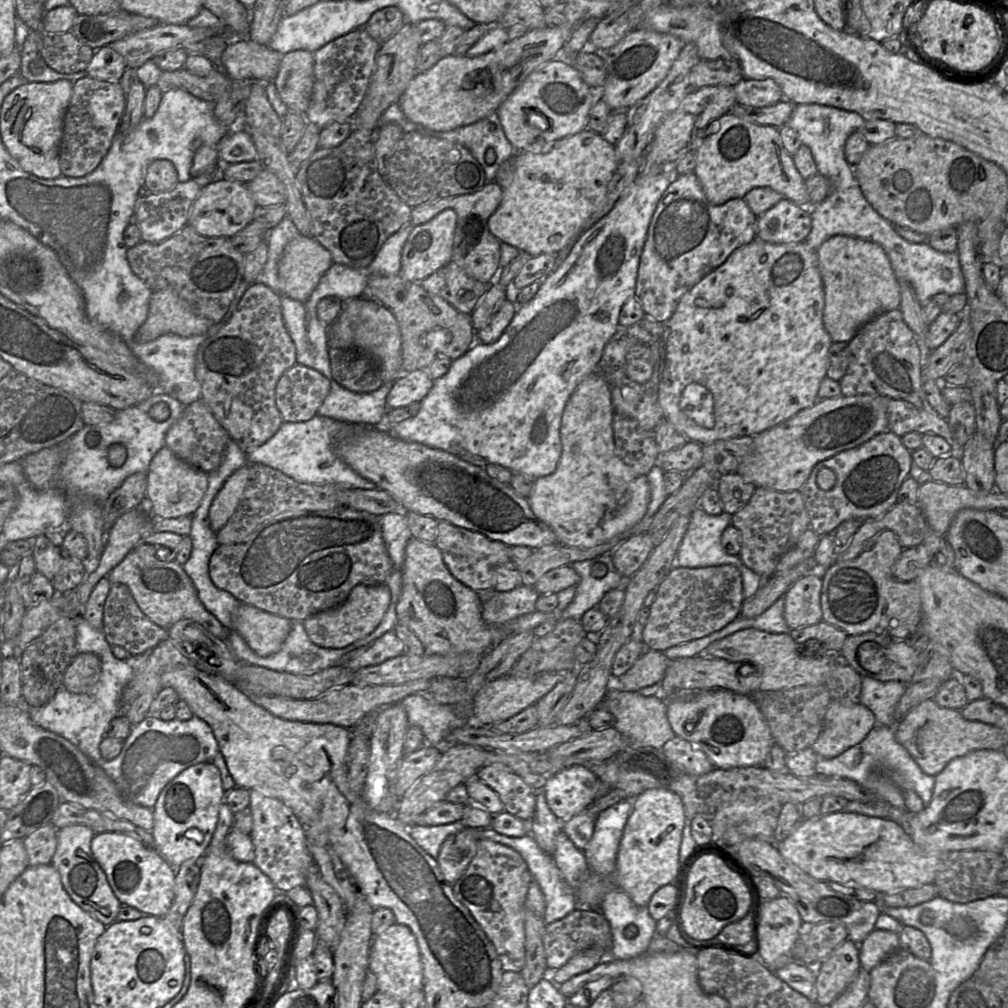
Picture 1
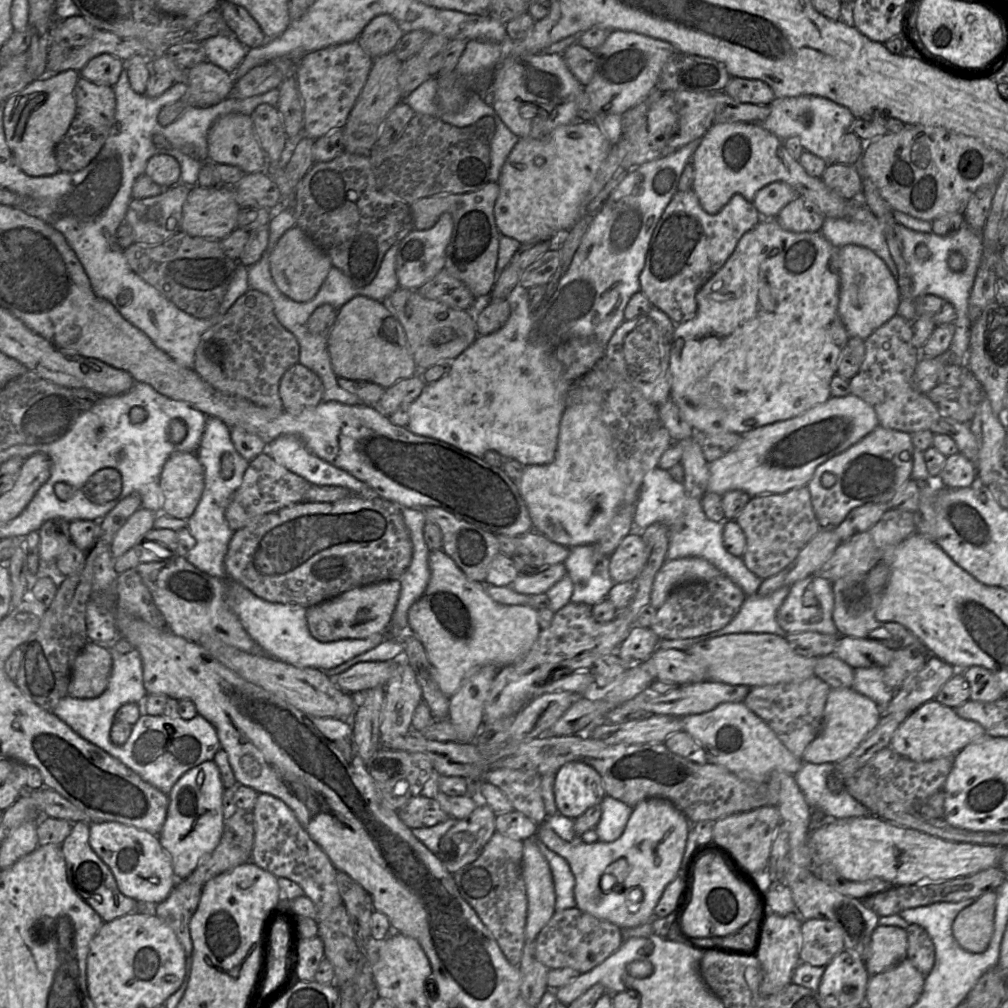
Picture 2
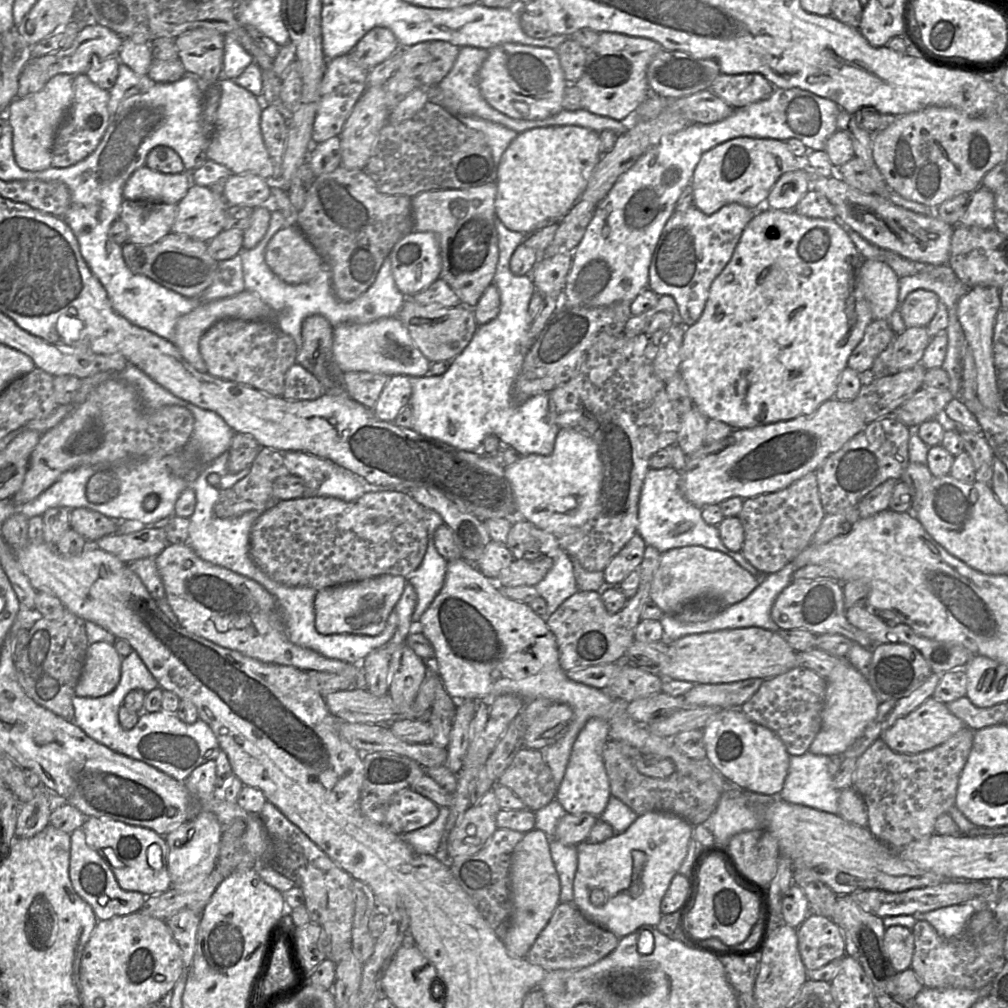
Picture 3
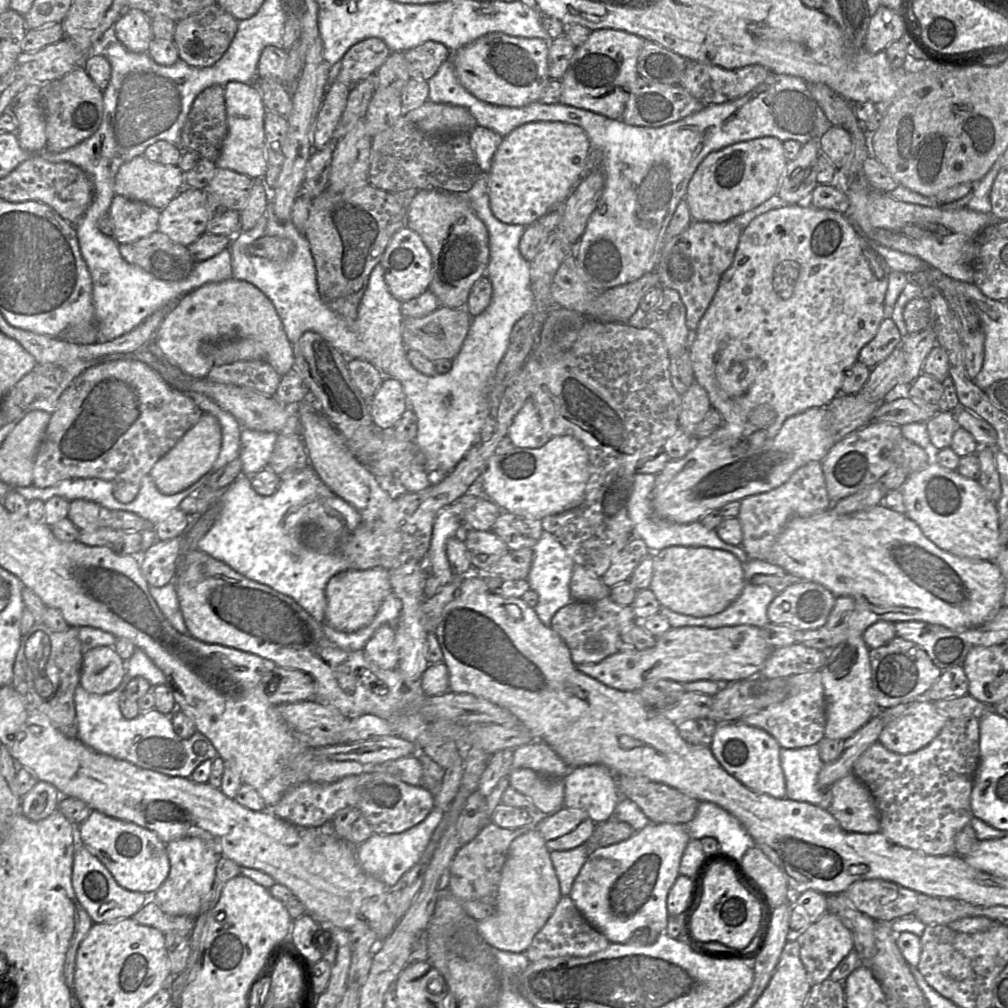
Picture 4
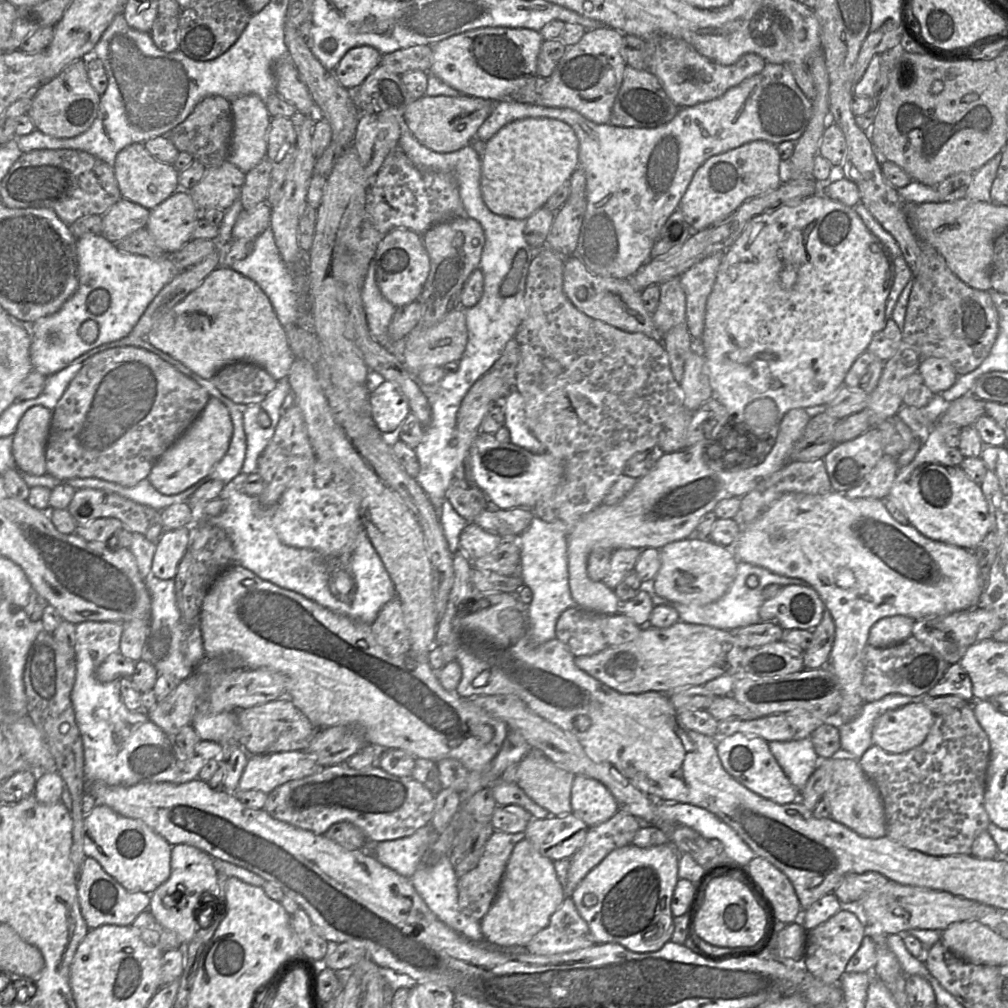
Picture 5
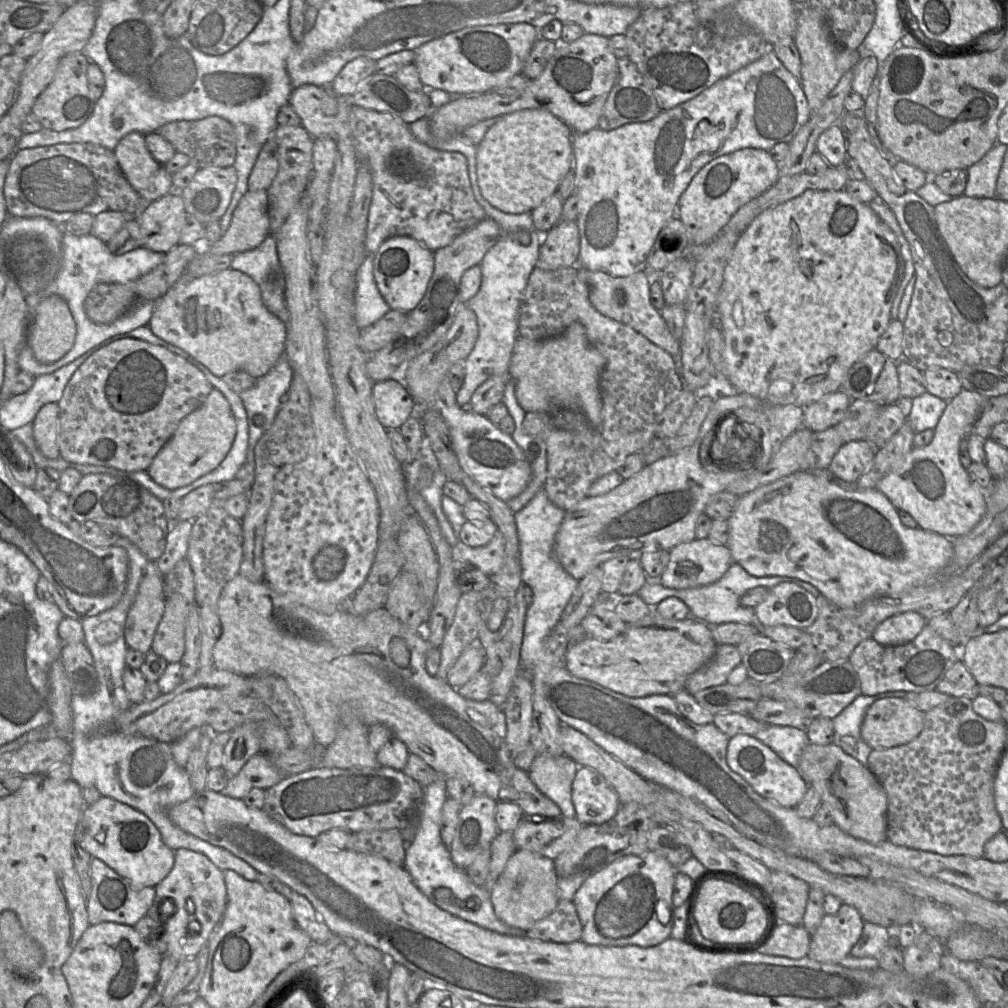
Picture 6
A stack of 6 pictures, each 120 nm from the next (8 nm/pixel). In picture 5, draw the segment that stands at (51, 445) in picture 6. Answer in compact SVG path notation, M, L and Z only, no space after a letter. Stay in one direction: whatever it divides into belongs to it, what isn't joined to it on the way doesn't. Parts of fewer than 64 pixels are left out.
M44 406L29 408L20 419L13 435L12 455L21 473L46 474L45 450L52 411Z

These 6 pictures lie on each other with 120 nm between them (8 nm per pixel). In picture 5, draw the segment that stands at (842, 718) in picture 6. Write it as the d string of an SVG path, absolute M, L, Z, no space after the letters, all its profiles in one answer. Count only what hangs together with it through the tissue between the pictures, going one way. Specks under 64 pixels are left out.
M888 694L877 701L864 702L854 719L838 726L841 748L839 752L843 753L843 756L859 760L873 745L872 730L876 719L888 710L897 709L917 699L901 694Z

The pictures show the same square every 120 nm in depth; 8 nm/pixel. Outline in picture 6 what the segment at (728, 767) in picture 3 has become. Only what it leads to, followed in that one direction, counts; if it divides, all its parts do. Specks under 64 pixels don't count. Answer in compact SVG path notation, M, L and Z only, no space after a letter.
M736 735L730 738L726 761L730 769L740 775L757 794L782 807L797 807L809 786L797 768L782 760L754 736Z

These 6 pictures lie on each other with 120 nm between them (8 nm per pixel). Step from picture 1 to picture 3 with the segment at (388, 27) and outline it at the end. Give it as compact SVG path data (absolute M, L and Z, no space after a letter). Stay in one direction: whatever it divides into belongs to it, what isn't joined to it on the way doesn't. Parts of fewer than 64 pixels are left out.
M374 27L358 41L349 55L360 67L370 70L399 48L399 42L390 29Z

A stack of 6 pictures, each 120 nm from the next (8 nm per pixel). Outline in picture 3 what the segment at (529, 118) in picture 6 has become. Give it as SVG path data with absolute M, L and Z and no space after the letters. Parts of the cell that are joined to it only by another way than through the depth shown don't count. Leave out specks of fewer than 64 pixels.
M576 125L537 127L518 133L503 153L496 173L495 213L511 231L532 233L559 222L579 200L602 157L599 133Z

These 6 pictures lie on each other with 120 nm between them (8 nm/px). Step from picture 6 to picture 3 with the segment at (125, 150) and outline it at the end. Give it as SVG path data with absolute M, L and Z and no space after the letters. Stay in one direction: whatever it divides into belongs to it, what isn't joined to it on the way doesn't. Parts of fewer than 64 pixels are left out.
M146 165L135 170L123 187L123 198L177 204L192 184L188 171L165 174Z

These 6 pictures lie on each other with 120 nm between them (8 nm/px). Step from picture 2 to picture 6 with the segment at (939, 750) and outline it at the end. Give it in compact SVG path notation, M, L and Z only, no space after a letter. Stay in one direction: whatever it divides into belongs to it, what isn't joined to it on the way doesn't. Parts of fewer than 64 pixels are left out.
M905 698L879 699L866 711L861 737L872 749L905 745L921 733L924 722L925 713Z

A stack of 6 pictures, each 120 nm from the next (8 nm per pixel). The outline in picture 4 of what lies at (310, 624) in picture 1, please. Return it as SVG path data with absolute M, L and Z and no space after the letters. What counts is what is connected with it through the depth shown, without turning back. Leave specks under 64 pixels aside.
M382 567L341 572L333 576L326 585L327 606L324 623L339 631L356 631L373 620L383 600L391 591L389 571Z

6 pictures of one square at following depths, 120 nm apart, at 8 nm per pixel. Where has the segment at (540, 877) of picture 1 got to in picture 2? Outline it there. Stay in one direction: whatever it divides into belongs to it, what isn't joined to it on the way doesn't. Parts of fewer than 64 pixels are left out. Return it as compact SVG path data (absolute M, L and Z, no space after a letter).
M538 838L536 843L548 861L552 872L556 895L555 912L576 907L574 897L575 877L570 865L563 857L550 850Z

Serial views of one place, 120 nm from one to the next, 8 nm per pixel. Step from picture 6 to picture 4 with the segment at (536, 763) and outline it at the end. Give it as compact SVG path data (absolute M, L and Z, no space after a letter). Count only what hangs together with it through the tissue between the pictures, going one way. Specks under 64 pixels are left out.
M526 768L512 770L508 778L510 786L528 798L539 812L552 815L564 807L563 778L546 778Z

